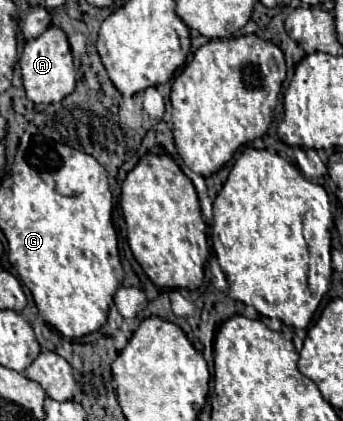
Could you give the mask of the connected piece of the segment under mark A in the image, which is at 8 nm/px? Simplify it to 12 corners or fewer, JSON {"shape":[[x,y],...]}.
{"shape":[[58,26],[26,42],[26,96],[60,102],[76,84],[68,38]]}

